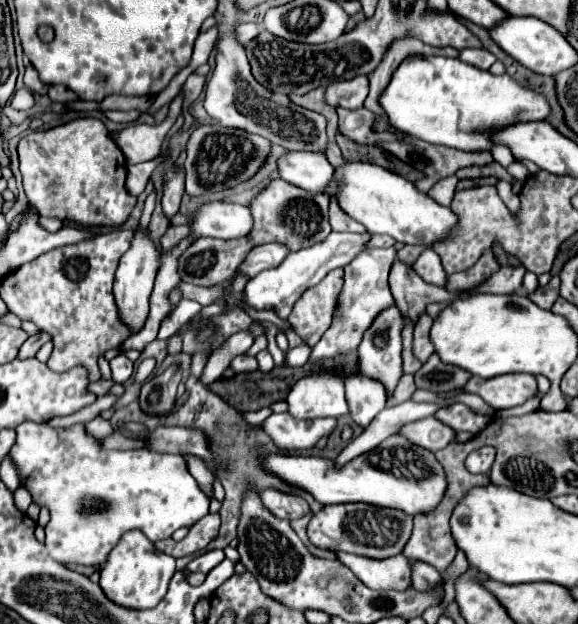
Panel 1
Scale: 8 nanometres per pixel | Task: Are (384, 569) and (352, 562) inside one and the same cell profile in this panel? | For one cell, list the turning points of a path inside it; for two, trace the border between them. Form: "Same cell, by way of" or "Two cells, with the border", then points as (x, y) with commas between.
Same cell, by way of (368, 566)

